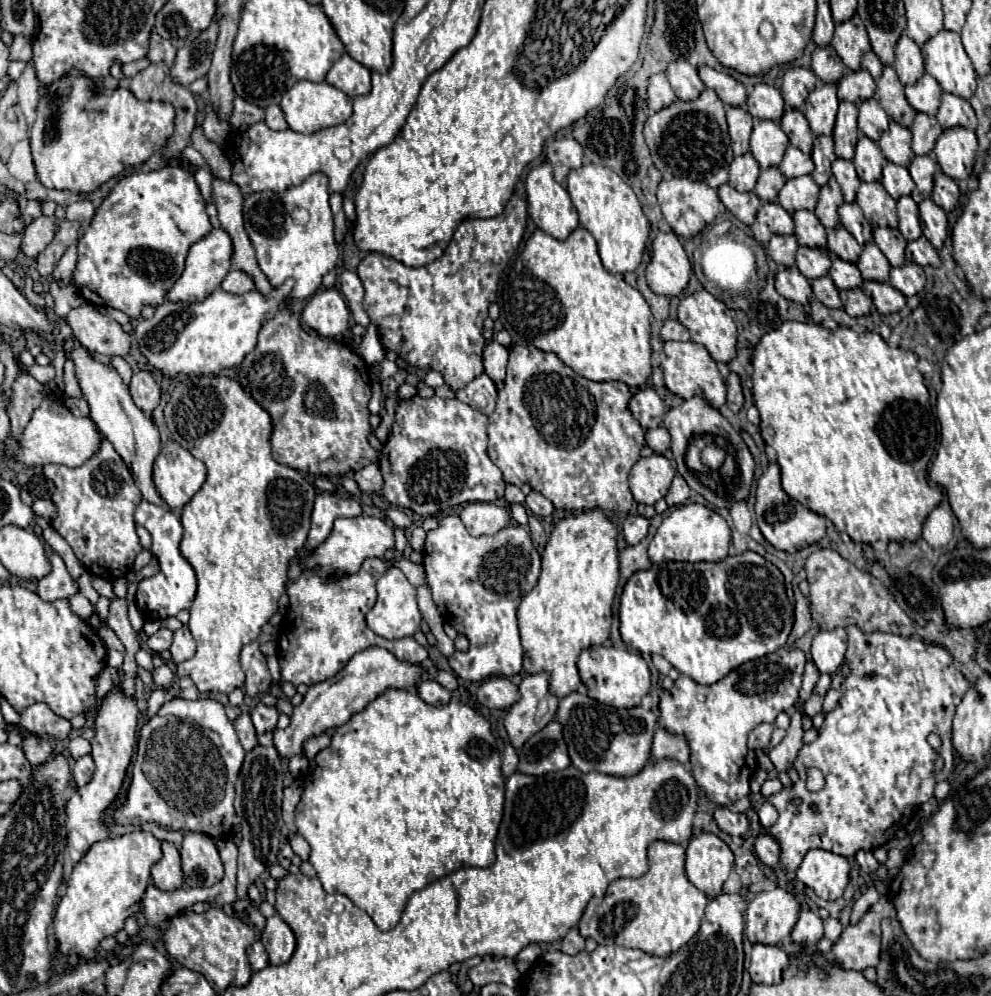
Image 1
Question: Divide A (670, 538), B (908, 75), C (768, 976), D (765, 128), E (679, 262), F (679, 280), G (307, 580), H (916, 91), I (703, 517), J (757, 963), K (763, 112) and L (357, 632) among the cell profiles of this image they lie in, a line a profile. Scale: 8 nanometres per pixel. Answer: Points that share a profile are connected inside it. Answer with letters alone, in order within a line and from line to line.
A I
B
C J
D
E F
G L
H
K

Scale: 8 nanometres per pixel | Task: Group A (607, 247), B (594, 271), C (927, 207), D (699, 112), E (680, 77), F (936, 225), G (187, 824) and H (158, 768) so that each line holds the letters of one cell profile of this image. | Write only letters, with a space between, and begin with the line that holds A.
A
B
C F
D
E
G H

